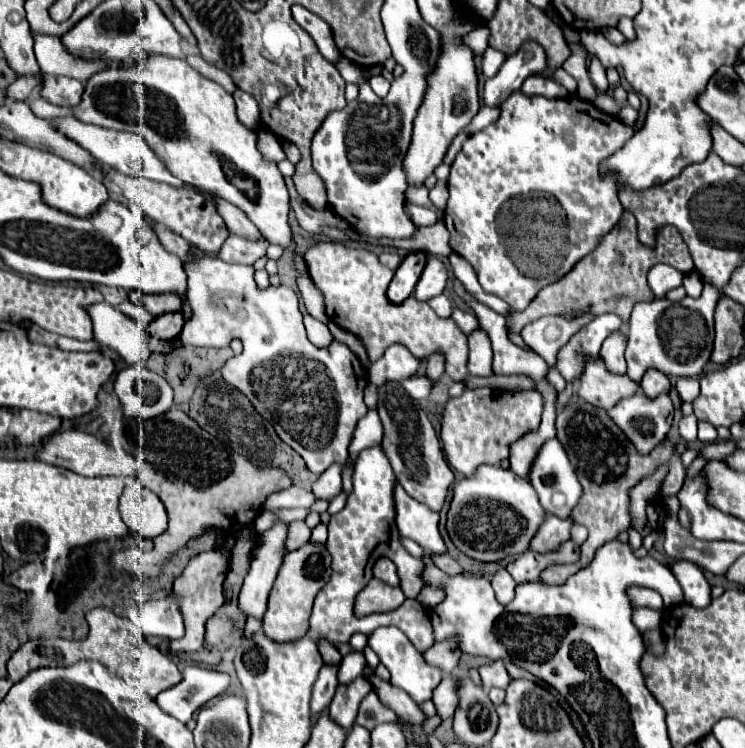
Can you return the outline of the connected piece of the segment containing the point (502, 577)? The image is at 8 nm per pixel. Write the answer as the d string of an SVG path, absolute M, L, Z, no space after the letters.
M499 570L495 576L493 576L493 590L495 590L495 596L497 596L497 602L499 604L507 604L513 600L515 596L515 580L511 578L511 574L507 570Z

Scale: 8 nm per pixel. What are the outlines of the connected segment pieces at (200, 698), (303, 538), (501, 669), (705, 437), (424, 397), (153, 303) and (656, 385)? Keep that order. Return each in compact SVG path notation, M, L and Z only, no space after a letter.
M189 664L183 670L181 682L159 692L155 702L159 704L159 708L169 712L177 720L187 722L201 706L227 692L229 684L231 684L229 674Z
M295 522L295 524L291 524L291 532L289 532L289 538L287 538L287 548L289 550L299 548L305 542L309 542L309 538L311 538L311 530L307 528L307 524L305 522Z
M495 660L491 664L485 664L479 668L479 674L481 674L481 680L483 680L483 688L489 690L493 686L497 688L507 688L507 684L511 682L507 670L505 670L505 664L503 660Z
M699 422L699 440L701 442L717 442L717 430L707 424L707 422Z
M415 375L402 383L405 391L417 404L427 403L434 383L426 376Z
M131 292L129 294L133 304L143 304L153 316L161 316L163 312L177 312L183 306L183 298L177 292L167 292L167 294L143 294L143 292Z
M651 368L645 372L643 380L641 380L641 390L649 396L649 398L655 398L663 392L669 392L671 390L671 380L667 374Z

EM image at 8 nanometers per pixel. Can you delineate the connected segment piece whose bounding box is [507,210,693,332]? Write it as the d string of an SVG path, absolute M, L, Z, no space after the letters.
M625 210L621 220L615 224L615 228L605 234L599 242L599 248L595 252L587 254L583 260L575 264L575 268L563 276L561 280L549 284L539 292L539 296L531 302L531 308L523 312L515 312L507 316L509 330L521 332L521 328L541 316L563 316L565 320L571 320L571 310L585 310L587 314L603 314L603 312L619 312L623 316L623 332L629 328L629 314L635 302L649 302L653 300L651 290L647 288L647 272L655 264L669 264L669 266L683 266L683 274L693 270L693 260L689 250L685 252L685 242L675 226L663 226L657 232L655 248L649 248L639 242L637 238L637 220L633 212Z

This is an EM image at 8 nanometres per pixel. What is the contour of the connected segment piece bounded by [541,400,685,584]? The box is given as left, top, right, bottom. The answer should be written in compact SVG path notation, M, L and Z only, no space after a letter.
M583 400L567 404L557 414L557 438L567 448L567 454L571 456L571 462L575 464L575 470L579 474L579 482L583 484L583 500L579 500L573 512L573 520L587 526L589 538L581 544L579 562L551 564L541 572L541 580L545 584L563 584L569 576L575 574L575 570L585 568L593 560L597 548L601 548L605 542L617 540L621 532L633 528L633 516L629 512L629 490L639 484L645 476L653 474L659 466L667 464L669 472L659 488L659 494L667 496L675 496L683 486L685 478L685 466L681 464L681 456L677 454L675 444L669 438L661 440L661 444L657 444L649 454L639 454L631 440L611 420L607 410Z

